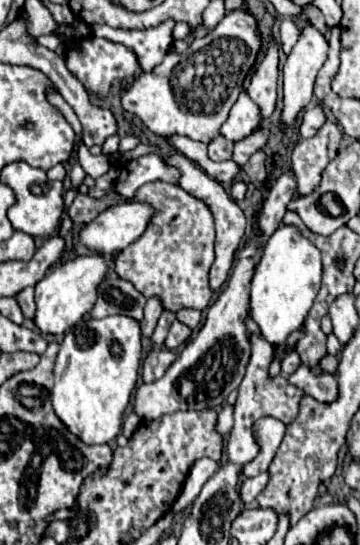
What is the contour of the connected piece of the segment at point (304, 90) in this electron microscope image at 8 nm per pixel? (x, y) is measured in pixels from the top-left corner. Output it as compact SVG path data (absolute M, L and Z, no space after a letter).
M304 26L300 32L300 40L296 42L292 54L288 56L288 60L284 64L284 108L282 108L282 116L280 116L280 130L282 132L290 130L294 126L298 114L310 104L314 80L316 80L316 74L326 60L326 52L328 52L326 38L316 28Z

